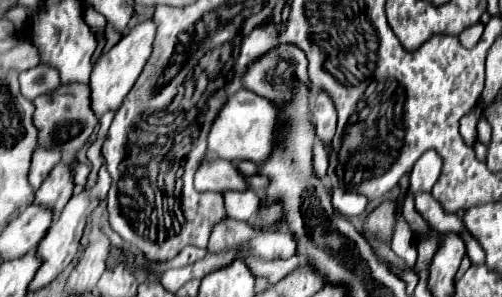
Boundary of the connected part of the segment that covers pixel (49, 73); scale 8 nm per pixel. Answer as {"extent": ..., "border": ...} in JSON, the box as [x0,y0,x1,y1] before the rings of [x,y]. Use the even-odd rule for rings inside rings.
{"extent":[19,65,61,101],"border":[[[37,65],[29,71],[23,71],[19,75],[19,81],[21,81],[21,93],[29,99],[29,101],[35,101],[39,95],[47,95],[49,91],[55,91],[57,85],[61,85],[59,81],[59,71],[51,65]]]}

